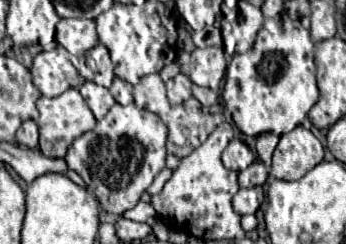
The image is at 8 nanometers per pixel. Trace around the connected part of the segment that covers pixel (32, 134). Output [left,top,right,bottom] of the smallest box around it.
[17,120,39,150]

